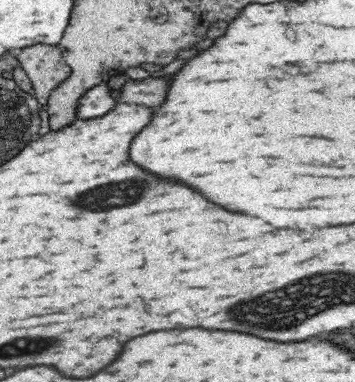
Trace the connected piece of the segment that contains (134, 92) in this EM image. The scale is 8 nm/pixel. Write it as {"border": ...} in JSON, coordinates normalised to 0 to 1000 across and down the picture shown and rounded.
{"border":[[[476,199],[459,204],[408,204],[408,209],[363,209],[346,220],[341,236],[318,238],[318,259],[330,246],[330,267],[352,272],[414,272],[414,277],[448,277],[465,257],[476,220]]]}

